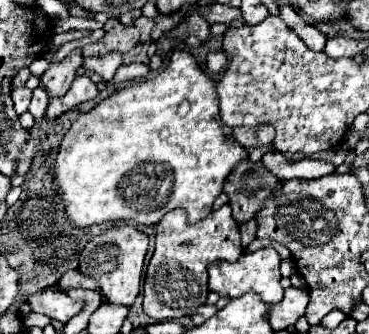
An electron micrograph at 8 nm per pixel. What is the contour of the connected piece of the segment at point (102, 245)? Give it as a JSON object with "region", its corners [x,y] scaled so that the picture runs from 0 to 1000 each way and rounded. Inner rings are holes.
{"region":[[[317,674],[274,704],[252,710],[214,769],[214,811],[230,823],[263,835],[274,847],[274,883],[312,913],[344,913],[355,919],[366,907],[366,889],[377,883],[382,859],[382,817],[388,817],[388,781],[404,740],[404,710],[377,692],[360,674]]]}

